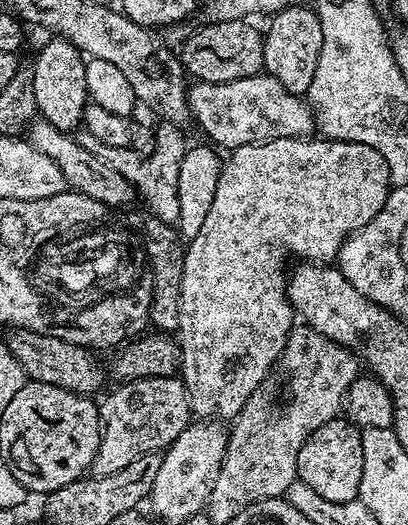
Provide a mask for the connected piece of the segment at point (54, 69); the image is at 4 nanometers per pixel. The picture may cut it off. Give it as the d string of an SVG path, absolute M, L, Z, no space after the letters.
M53 37L53 40L38 53L37 60L31 64L38 116L55 125L55 129L72 132L73 127L82 126L85 109L90 102L85 65L86 60L82 52L64 37Z

